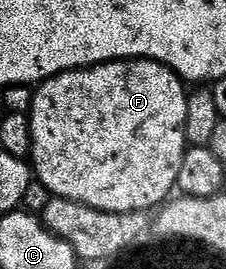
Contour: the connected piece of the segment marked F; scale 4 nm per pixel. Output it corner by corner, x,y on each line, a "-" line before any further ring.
109,60
106,64
95,64
92,68
74,68
71,72
60,72
58,76
42,80
36,85
28,111
31,122
31,171
36,183
47,186
50,196
67,198
71,202
79,202
83,206
91,206
95,210
111,214
148,213
149,208
156,209
164,205
174,195
179,178
179,165
183,163
183,154
187,147
185,123
188,97
186,81
176,72
172,72
166,64
154,60

